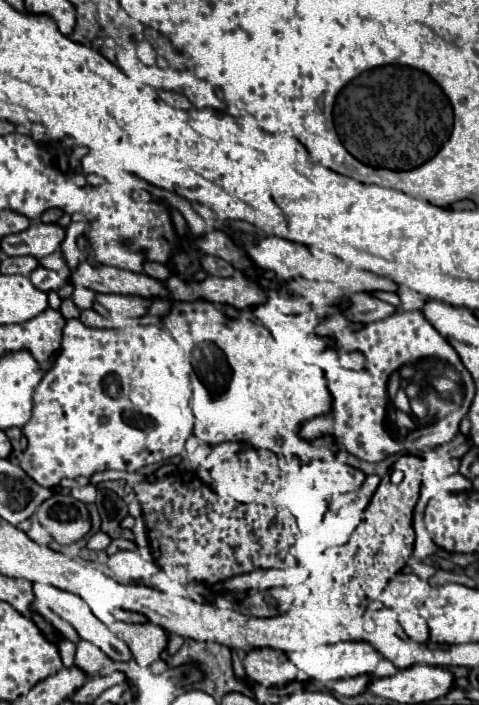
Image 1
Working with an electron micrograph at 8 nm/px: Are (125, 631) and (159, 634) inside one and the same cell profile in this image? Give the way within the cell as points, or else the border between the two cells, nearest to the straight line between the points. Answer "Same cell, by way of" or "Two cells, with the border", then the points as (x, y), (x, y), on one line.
Same cell, by way of (142, 631)

